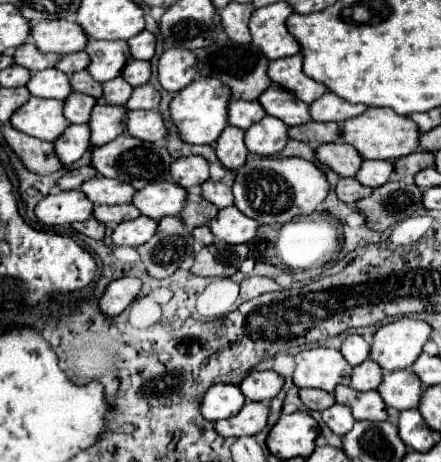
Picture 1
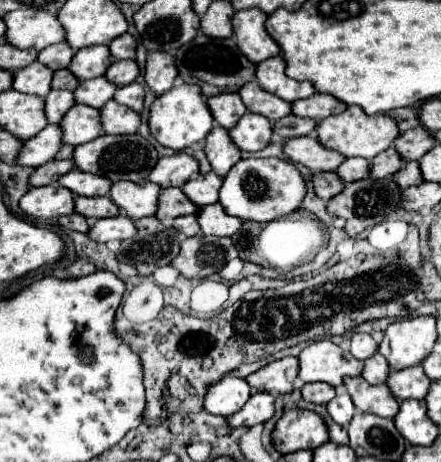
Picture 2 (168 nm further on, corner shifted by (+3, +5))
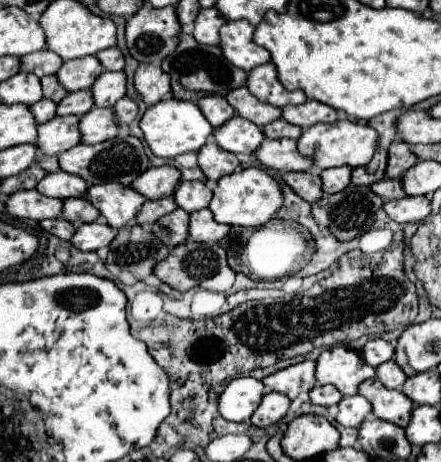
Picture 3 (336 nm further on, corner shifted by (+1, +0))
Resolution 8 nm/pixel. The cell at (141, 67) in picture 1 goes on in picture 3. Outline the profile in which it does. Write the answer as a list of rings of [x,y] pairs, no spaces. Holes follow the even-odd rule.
[[[102,72],[90,90],[96,106],[112,108],[126,94],[126,72]]]

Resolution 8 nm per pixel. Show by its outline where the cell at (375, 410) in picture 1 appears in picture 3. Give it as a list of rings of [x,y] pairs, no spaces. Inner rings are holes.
[[[372,378],[358,386],[358,394],[372,404],[372,414],[376,418],[392,422],[400,428],[408,426],[414,404],[400,390],[388,390],[376,378]]]

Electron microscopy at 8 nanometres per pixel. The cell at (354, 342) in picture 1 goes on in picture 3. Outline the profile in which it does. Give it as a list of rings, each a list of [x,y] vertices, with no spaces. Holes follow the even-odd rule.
[[[372,338],[362,348],[362,358],[370,366],[380,366],[382,362],[388,362],[394,358],[394,346],[382,338]]]

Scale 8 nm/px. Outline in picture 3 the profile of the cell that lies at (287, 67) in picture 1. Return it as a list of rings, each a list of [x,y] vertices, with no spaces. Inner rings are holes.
[[[272,62],[262,64],[260,68],[254,68],[246,80],[246,86],[260,102],[266,102],[266,104],[272,104],[278,108],[288,106],[288,104],[302,104],[306,100],[306,94],[302,90],[288,92],[280,84],[276,66]]]

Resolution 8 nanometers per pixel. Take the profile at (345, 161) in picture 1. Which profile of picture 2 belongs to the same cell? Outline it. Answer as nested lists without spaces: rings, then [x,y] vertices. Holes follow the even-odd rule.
[[[314,135],[288,139],[282,151],[292,163],[302,163],[310,171],[334,171],[344,159],[338,153],[324,149]]]

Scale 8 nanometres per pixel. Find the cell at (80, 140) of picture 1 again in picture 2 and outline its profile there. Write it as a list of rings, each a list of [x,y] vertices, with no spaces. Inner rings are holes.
[[[46,125],[46,129],[42,129],[42,133],[38,133],[32,139],[22,143],[16,165],[22,165],[22,167],[44,165],[46,161],[54,159],[54,155],[62,147],[60,139],[62,139],[62,131],[58,129],[58,125]]]

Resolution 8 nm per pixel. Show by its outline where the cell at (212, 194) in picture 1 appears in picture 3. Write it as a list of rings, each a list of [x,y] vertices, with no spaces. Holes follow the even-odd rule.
[[[180,182],[174,192],[174,200],[182,210],[196,212],[210,204],[212,190],[204,182]]]

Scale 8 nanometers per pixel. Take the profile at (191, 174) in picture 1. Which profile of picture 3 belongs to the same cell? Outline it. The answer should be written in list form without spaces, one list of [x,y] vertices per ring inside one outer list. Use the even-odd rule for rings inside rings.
[[[150,166],[144,174],[140,174],[140,178],[136,178],[136,182],[132,182],[132,188],[148,200],[160,200],[172,196],[180,180],[182,174],[174,166]]]

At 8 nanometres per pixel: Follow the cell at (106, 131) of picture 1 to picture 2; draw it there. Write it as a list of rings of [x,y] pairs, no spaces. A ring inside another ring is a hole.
[[[72,105],[62,121],[58,123],[62,129],[64,145],[82,145],[96,139],[102,133],[100,127],[100,111],[88,105]]]

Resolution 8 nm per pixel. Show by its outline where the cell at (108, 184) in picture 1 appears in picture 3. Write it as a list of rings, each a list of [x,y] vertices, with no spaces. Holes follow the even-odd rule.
[[[64,170],[60,172],[52,172],[46,174],[40,184],[38,184],[38,192],[42,192],[44,196],[52,196],[52,198],[86,198],[88,196],[88,184],[84,178],[68,174]]]

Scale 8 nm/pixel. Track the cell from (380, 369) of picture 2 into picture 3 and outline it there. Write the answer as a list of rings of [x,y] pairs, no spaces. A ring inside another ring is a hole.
[[[388,360],[376,368],[376,378],[386,386],[386,388],[400,388],[406,380],[406,374],[400,370],[400,366],[394,360]]]

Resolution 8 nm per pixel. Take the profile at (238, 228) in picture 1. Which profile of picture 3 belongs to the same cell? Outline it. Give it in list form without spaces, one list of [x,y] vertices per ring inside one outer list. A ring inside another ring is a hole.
[[[202,208],[190,214],[190,238],[196,242],[220,242],[230,232],[228,224],[214,220],[210,208]]]

